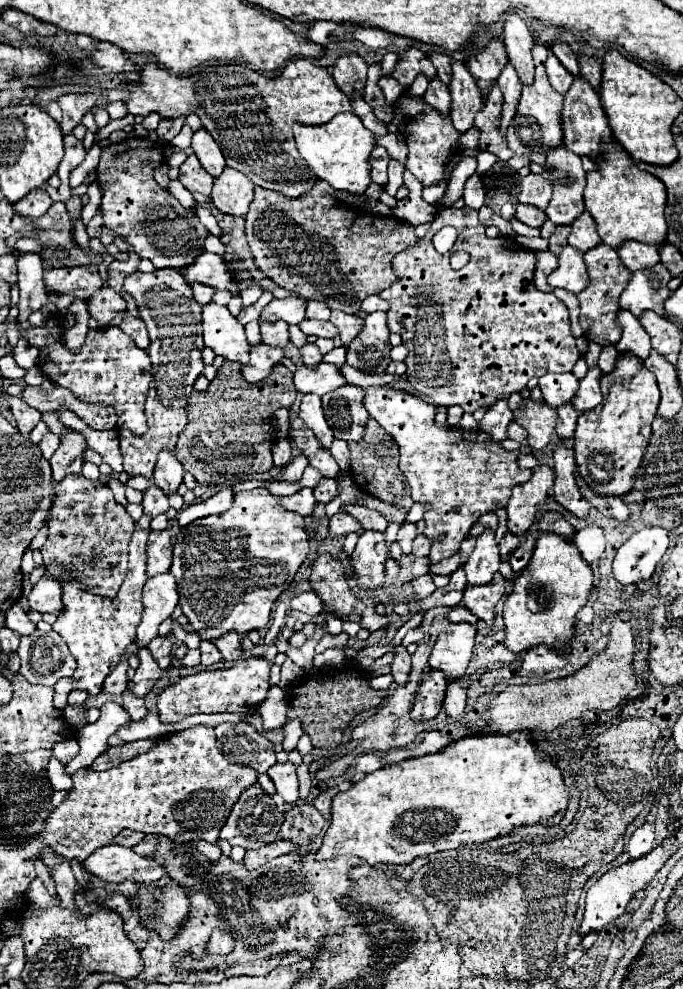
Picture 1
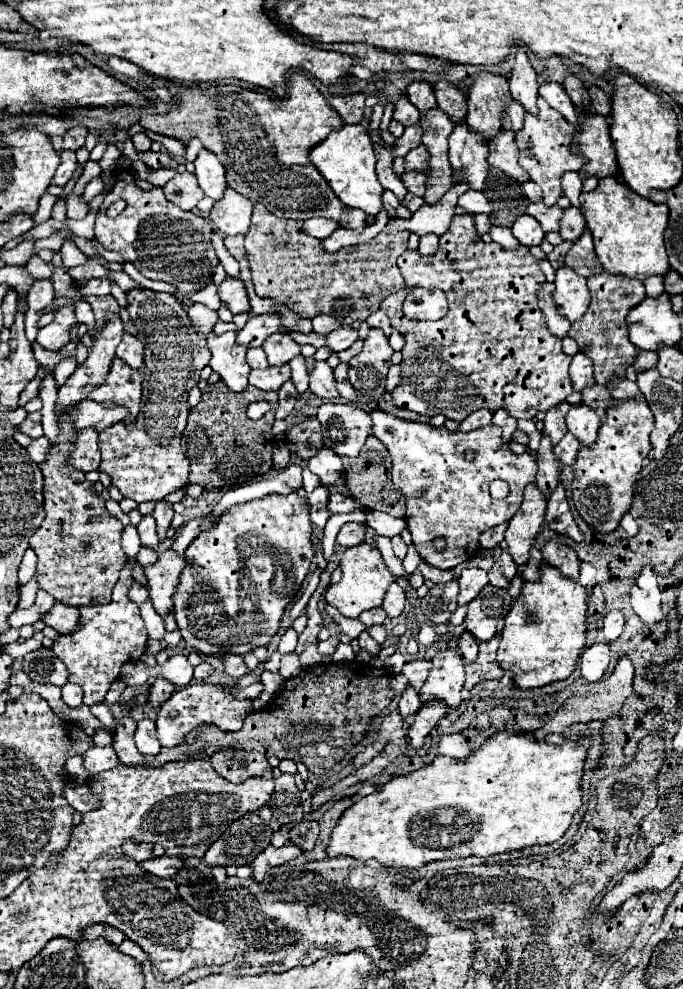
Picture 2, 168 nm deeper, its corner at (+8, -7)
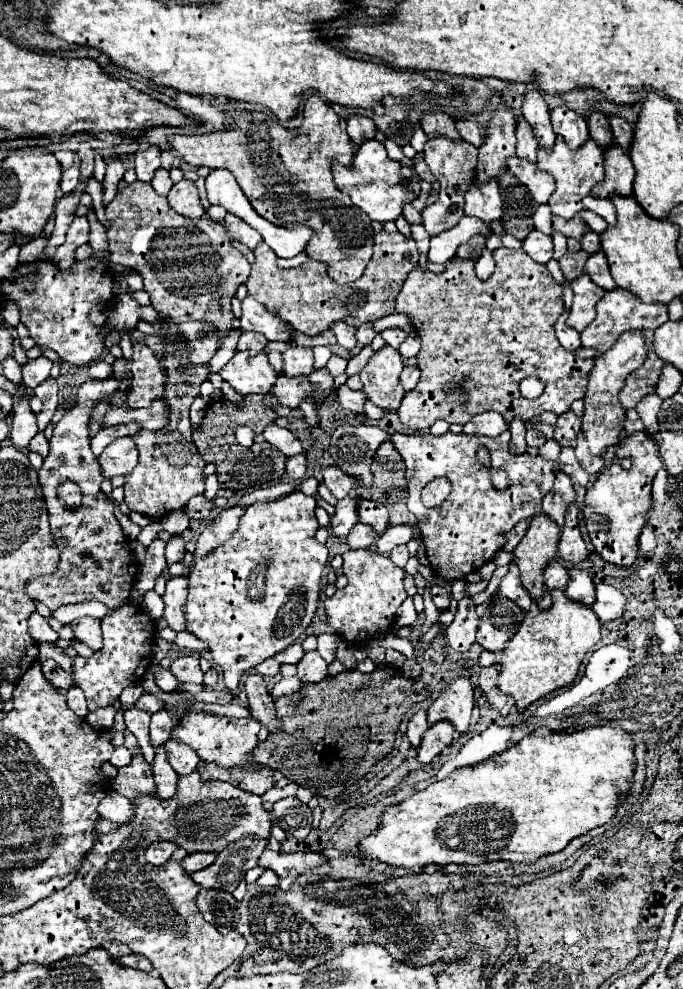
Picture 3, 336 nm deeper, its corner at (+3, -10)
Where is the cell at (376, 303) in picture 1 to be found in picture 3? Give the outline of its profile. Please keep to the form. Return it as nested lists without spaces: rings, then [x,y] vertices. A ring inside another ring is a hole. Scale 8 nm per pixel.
[[[391,327],[391,329],[381,331],[381,337],[387,341],[387,345],[391,345],[391,347],[395,347],[395,349],[397,349],[397,347],[405,341],[407,333],[405,333],[403,329],[399,329],[399,327]]]

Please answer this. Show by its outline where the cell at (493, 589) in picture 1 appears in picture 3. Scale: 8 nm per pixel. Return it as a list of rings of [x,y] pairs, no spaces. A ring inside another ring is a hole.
[[[499,595],[493,597],[481,617],[481,625],[477,629],[477,643],[487,651],[505,649],[507,641],[515,635],[519,623],[523,621],[523,615],[525,611],[511,599]]]

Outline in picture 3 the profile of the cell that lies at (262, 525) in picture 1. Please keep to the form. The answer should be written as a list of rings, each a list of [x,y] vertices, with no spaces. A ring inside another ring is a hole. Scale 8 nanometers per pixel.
[[[293,491],[275,501],[249,505],[239,519],[237,533],[205,561],[193,563],[189,571],[189,599],[185,605],[187,631],[207,643],[209,655],[223,669],[223,681],[229,689],[237,689],[241,677],[257,663],[295,643],[315,615],[319,581],[327,563],[327,547],[315,541],[315,531],[319,529],[313,513],[315,507],[315,499],[301,491]]]

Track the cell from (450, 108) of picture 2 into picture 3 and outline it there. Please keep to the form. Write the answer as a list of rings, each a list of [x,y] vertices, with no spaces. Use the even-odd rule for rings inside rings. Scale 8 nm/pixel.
[[[455,119],[455,127],[459,131],[459,135],[469,141],[471,145],[479,147],[481,141],[483,141],[483,133],[481,133],[481,127],[475,123],[475,121],[469,121],[469,119]]]

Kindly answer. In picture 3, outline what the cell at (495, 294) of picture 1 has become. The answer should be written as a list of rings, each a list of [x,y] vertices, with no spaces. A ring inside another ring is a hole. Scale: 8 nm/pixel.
[[[495,249],[493,259],[495,273],[487,281],[475,275],[475,259],[459,259],[457,255],[445,263],[443,273],[431,273],[417,265],[407,275],[395,301],[395,313],[407,315],[421,339],[421,351],[417,355],[421,379],[417,387],[403,397],[397,415],[411,431],[427,431],[437,419],[465,425],[473,415],[485,411],[499,411],[507,423],[513,417],[521,417],[527,423],[543,411],[555,415],[569,411],[571,403],[583,399],[587,391],[587,373],[593,367],[593,359],[579,359],[563,349],[553,329],[565,309],[561,285],[555,283],[543,263],[533,261],[523,249]],[[529,375],[537,375],[541,383],[545,383],[543,395],[537,399],[525,399],[519,393],[519,381]]]

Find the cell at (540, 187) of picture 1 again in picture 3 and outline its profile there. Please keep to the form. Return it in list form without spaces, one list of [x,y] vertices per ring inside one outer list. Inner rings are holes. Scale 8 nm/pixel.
[[[575,215],[573,219],[561,219],[561,217],[553,217],[553,231],[563,233],[565,237],[573,237],[573,239],[581,239],[583,237],[583,225],[585,221]]]

